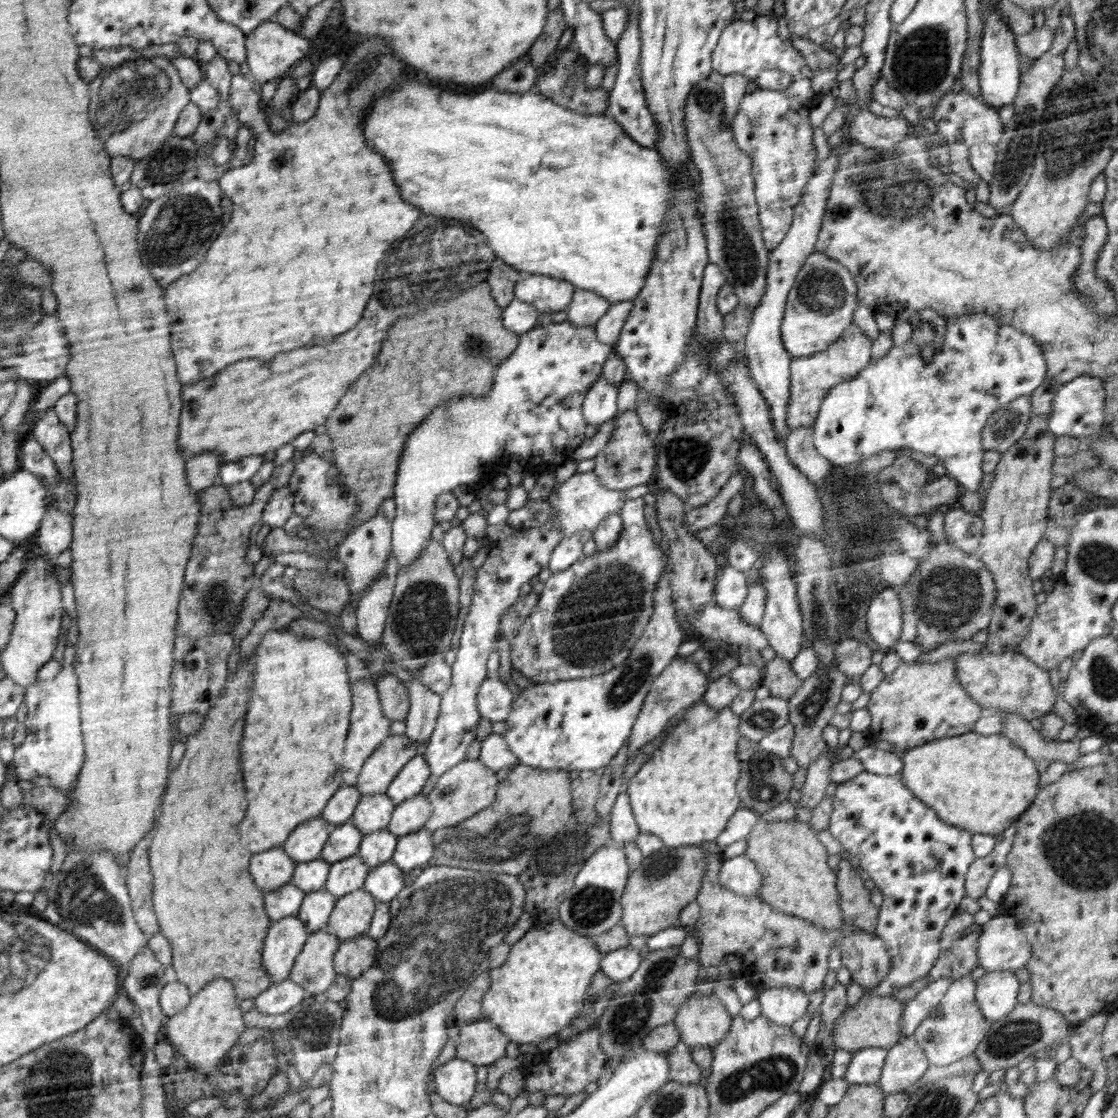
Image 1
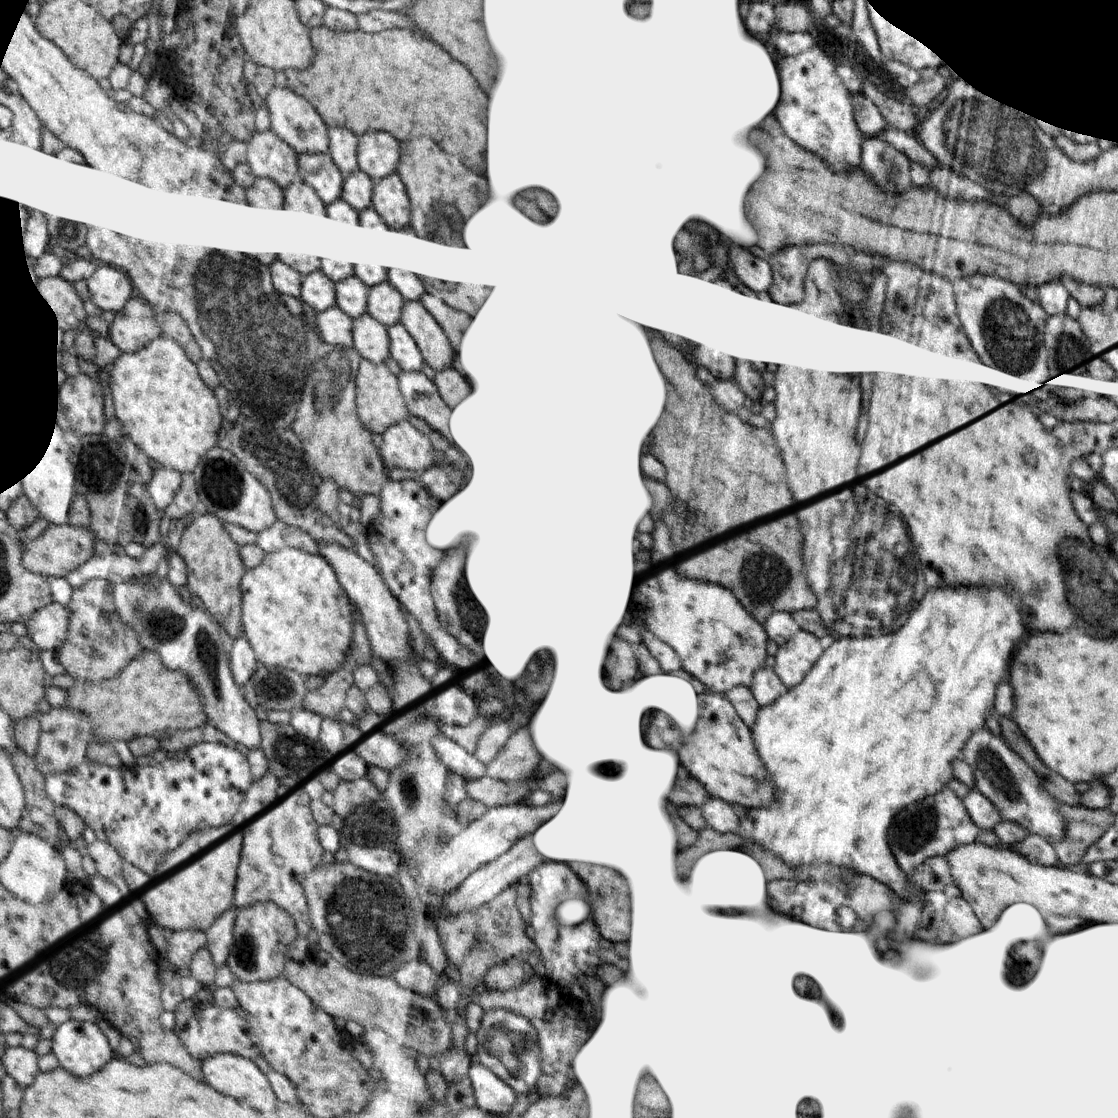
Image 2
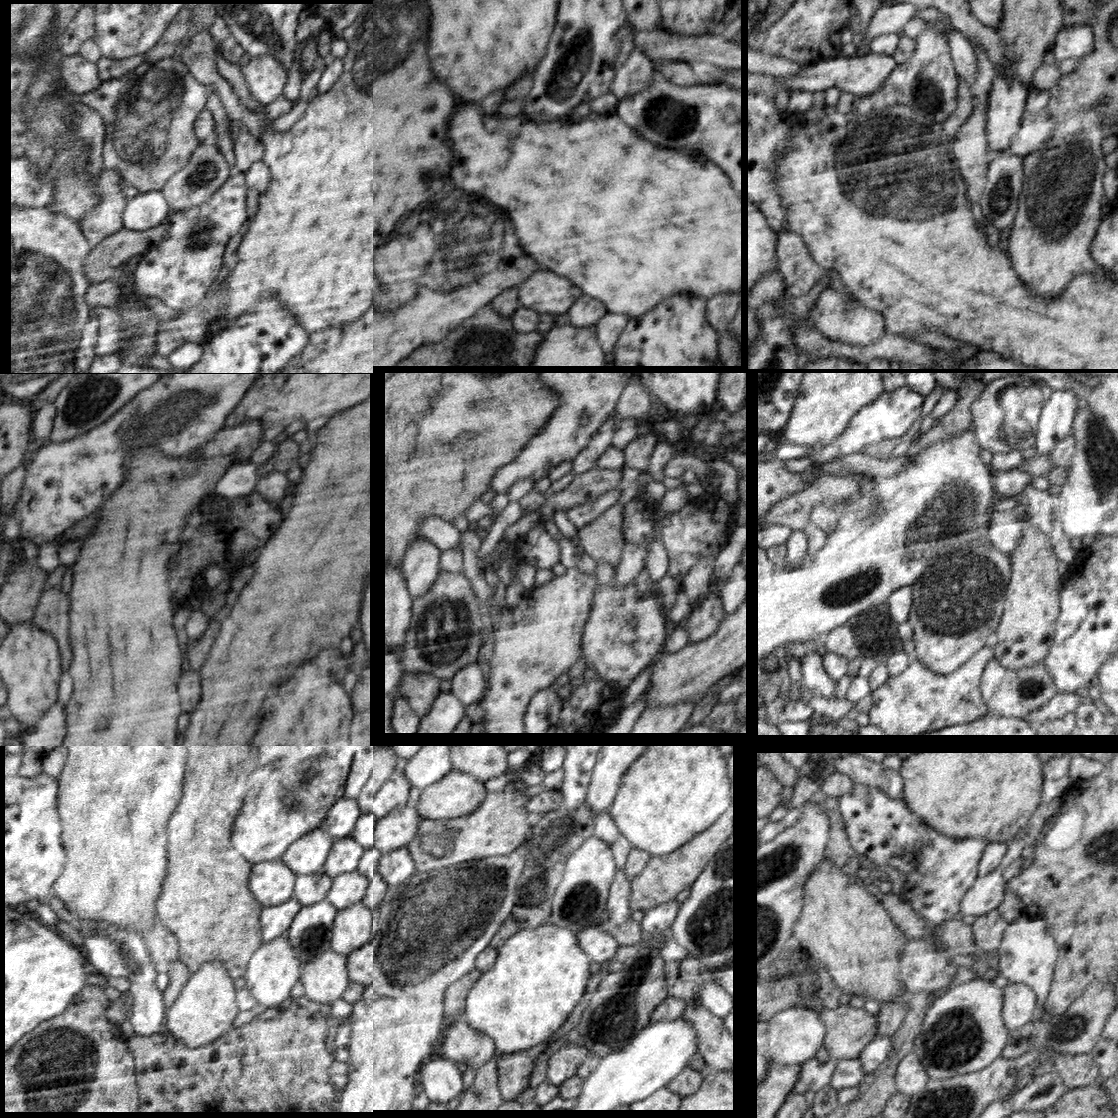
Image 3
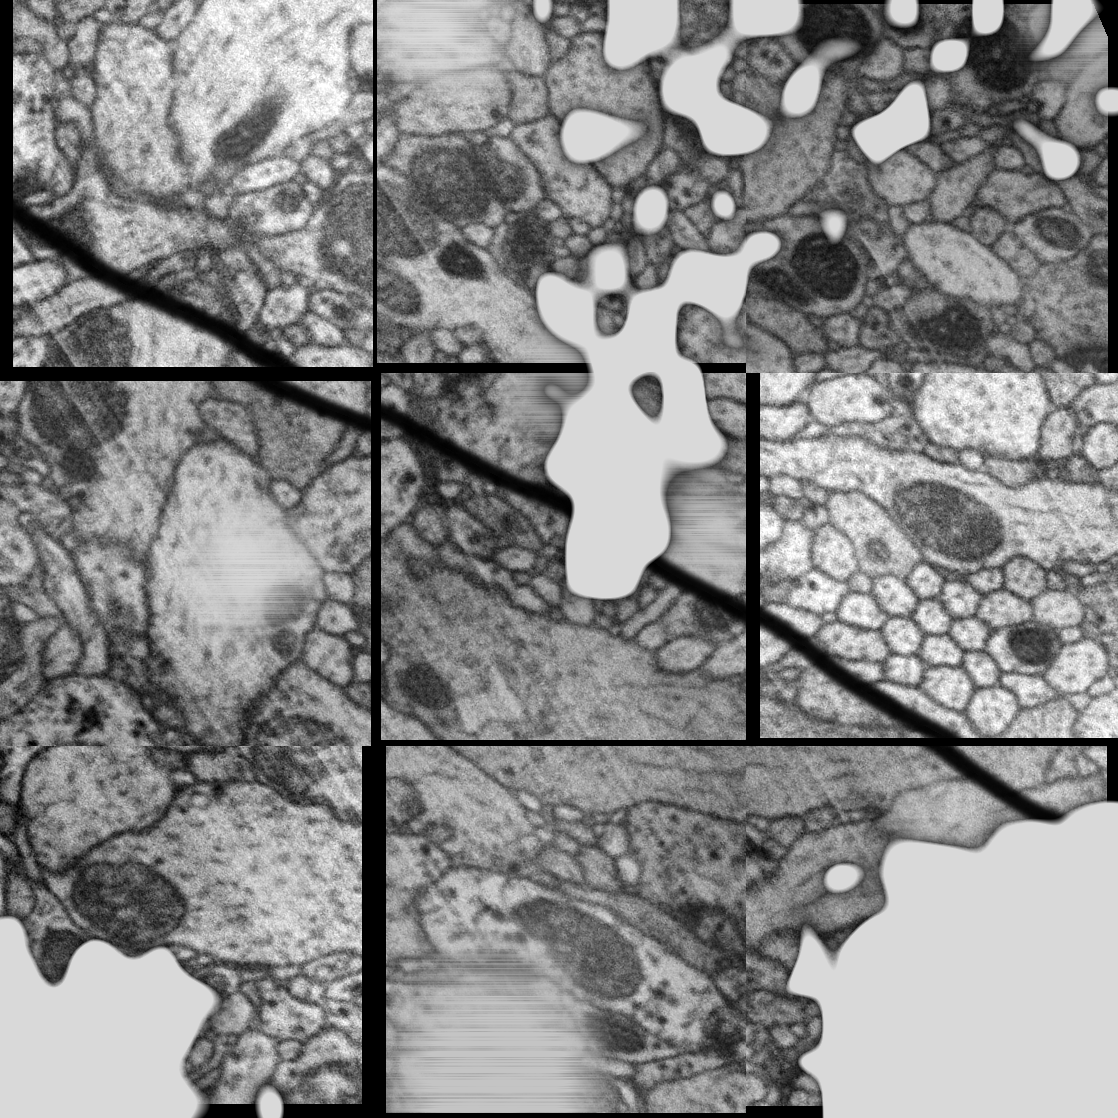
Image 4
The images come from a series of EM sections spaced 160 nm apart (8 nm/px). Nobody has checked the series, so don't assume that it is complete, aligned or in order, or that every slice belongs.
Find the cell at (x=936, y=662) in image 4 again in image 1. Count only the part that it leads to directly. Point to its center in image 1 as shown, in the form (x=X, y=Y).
(x=344, y=842)

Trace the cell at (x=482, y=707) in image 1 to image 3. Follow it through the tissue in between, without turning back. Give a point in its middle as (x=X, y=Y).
(x=542, y=721)

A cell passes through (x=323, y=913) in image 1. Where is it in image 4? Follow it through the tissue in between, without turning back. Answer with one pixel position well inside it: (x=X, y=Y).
(x=1029, y=647)

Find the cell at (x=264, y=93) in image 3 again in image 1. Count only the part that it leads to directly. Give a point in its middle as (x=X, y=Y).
(x=271, y=50)

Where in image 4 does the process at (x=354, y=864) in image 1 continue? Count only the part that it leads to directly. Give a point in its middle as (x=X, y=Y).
(x=969, y=632)

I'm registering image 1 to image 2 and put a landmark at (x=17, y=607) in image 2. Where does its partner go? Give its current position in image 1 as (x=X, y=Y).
(x=782, y=1051)

